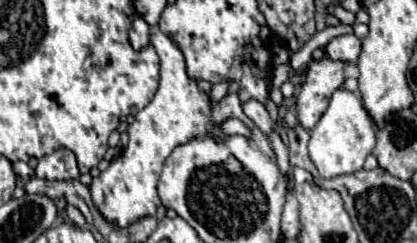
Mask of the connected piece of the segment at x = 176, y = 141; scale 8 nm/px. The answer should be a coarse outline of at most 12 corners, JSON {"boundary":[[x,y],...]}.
{"boundary":[[157,25],[159,89],[127,147],[91,183],[95,207],[127,227],[155,215],[165,159],[191,139],[251,135],[213,121],[209,93]]}

